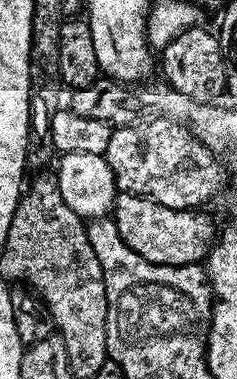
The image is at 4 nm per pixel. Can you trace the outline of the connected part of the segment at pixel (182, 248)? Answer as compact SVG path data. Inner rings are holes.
M119 194L113 205L113 219L121 238L150 264L198 264L204 261L216 241L217 228L203 210L170 208L145 196Z

